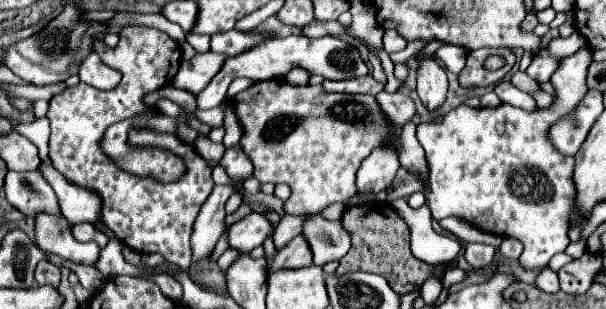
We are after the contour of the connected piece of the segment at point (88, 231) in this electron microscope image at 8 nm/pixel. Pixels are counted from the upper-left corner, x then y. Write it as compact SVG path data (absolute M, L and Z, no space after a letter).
M81 223L81 225L73 225L73 237L77 241L97 241L99 247L105 247L107 245L107 237L103 233L99 233L93 225L89 223Z

